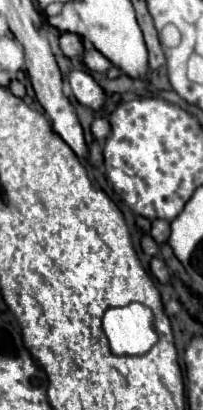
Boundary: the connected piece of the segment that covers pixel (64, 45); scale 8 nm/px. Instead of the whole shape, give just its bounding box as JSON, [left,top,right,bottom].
[60,33,84,59]

